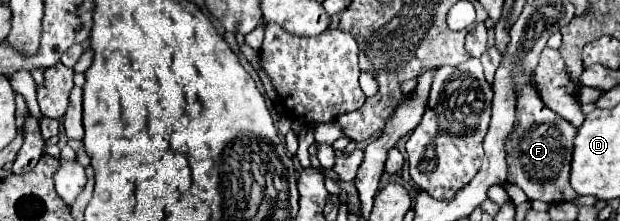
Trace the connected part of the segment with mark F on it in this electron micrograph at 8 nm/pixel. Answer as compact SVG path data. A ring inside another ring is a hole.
M529 82L517 100L517 120L515 128L507 138L507 166L509 166L509 184L519 186L529 200L543 200L549 204L565 202L577 194L569 186L569 164L573 152L573 136L577 128L559 118L555 112L547 110L539 94Z

